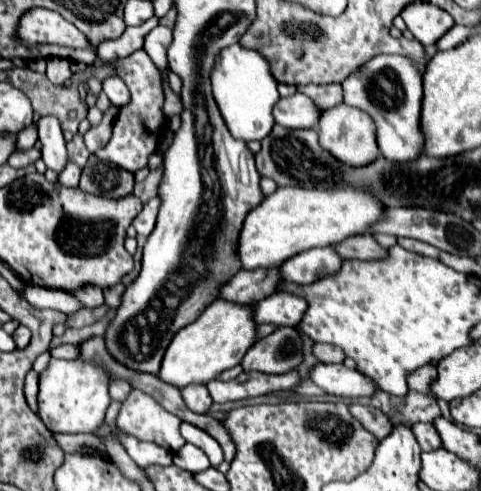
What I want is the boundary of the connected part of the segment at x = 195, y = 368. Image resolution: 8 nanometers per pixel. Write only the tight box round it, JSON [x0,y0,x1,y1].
[158,299,256,389]

